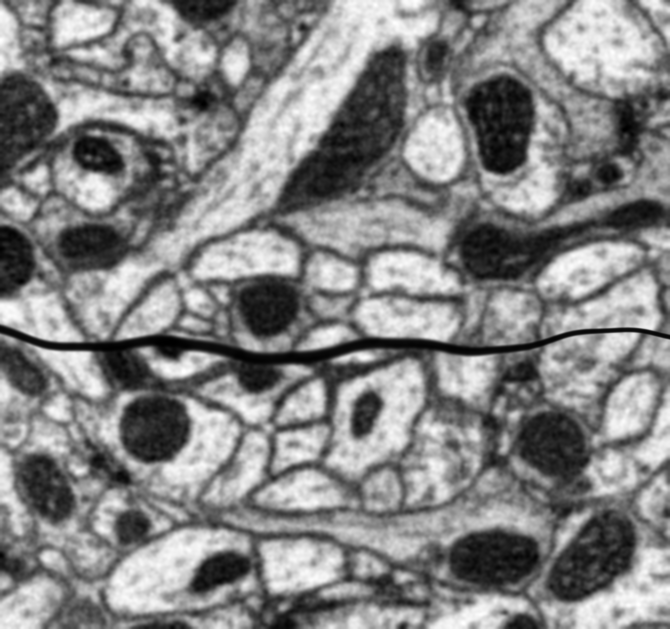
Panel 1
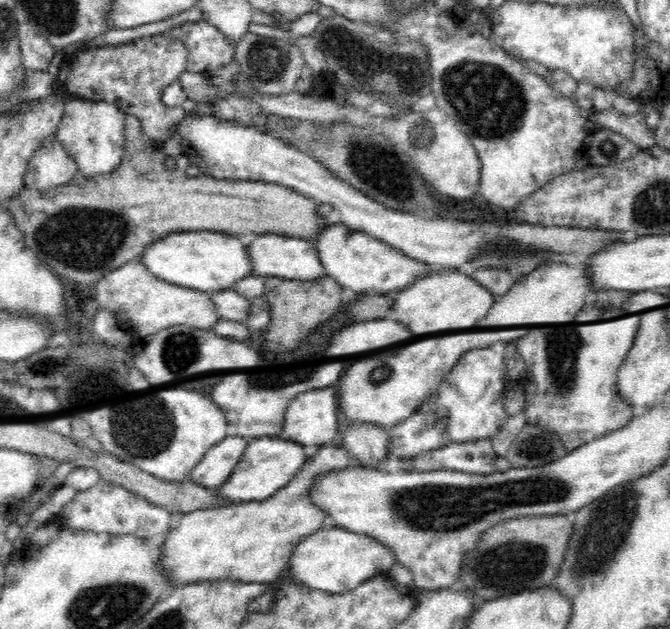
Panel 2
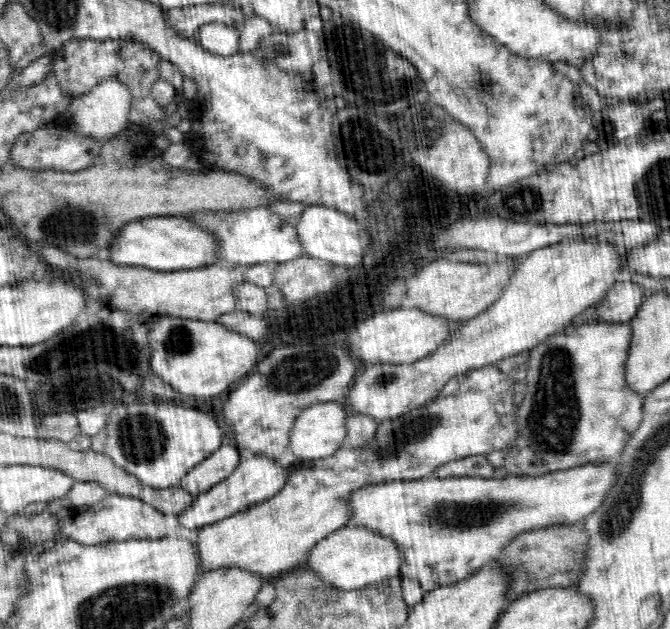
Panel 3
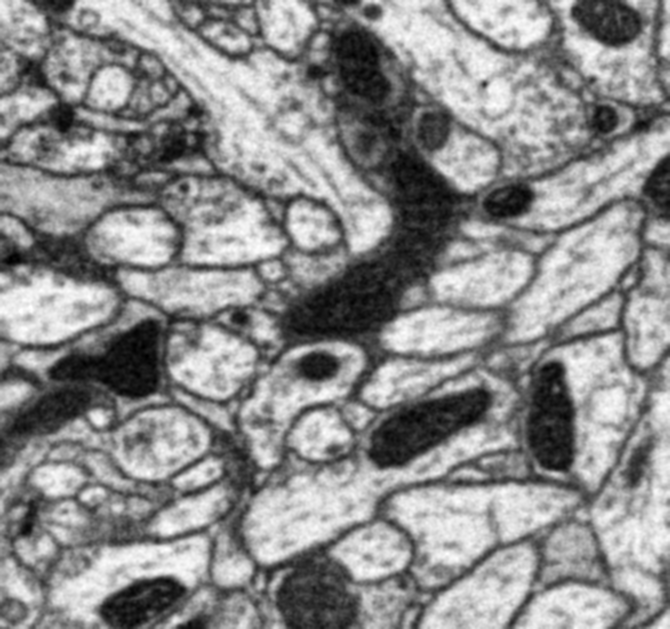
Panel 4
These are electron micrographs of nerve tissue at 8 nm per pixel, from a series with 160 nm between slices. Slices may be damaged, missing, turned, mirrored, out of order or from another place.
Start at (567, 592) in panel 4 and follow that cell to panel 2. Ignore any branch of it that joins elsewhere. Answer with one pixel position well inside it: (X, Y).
(527, 625)

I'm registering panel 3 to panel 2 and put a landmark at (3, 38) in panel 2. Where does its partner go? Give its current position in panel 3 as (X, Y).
(2, 34)

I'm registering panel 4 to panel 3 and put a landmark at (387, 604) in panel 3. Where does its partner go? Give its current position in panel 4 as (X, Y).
(387, 604)

